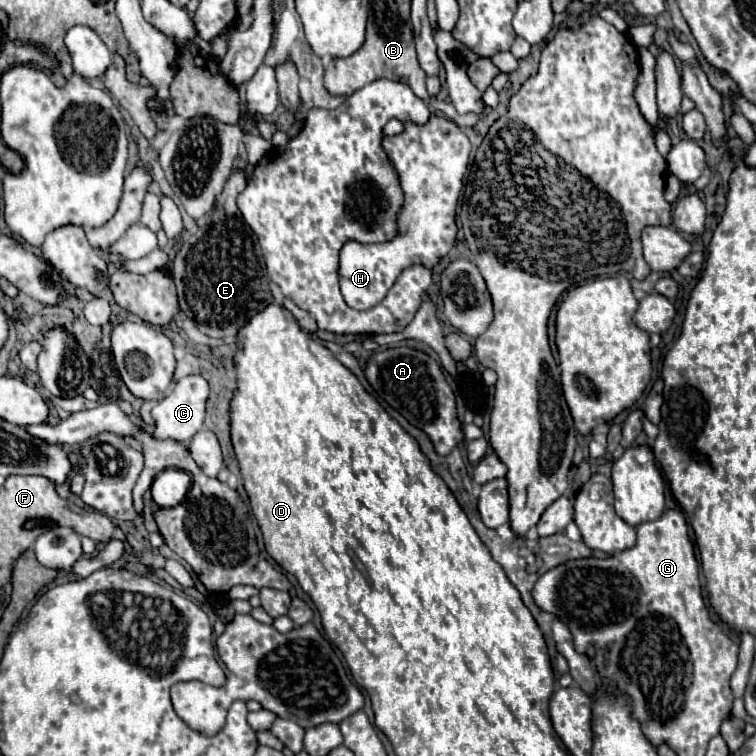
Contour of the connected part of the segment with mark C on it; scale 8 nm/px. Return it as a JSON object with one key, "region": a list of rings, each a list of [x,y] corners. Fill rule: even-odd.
{"region":[[[188,375],[178,379],[170,393],[152,409],[152,417],[156,421],[156,439],[176,439],[180,443],[188,443],[196,431],[202,429],[204,425],[204,415],[206,415],[206,399],[208,399],[210,387],[208,381],[202,375]]]}

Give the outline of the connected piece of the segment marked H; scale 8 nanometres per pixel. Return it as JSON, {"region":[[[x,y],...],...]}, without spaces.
{"region":[[[430,115],[428,123],[424,123],[424,125],[416,125],[412,121],[406,121],[402,133],[382,139],[382,147],[384,147],[384,151],[388,155],[388,161],[392,163],[394,171],[398,173],[400,187],[404,191],[404,207],[400,207],[398,235],[392,241],[370,243],[370,245],[348,241],[340,249],[340,269],[338,269],[340,291],[342,291],[344,301],[352,309],[358,309],[358,311],[372,309],[374,305],[378,305],[386,297],[386,293],[390,291],[390,287],[394,285],[394,281],[398,279],[398,275],[406,267],[418,263],[418,265],[424,265],[424,267],[432,269],[456,245],[456,235],[458,235],[456,209],[458,209],[460,191],[464,187],[464,175],[466,175],[466,169],[468,169],[470,151],[472,151],[472,145],[468,141],[468,137],[460,131],[460,127],[454,121],[450,121],[446,117],[440,117],[440,115]]]}

